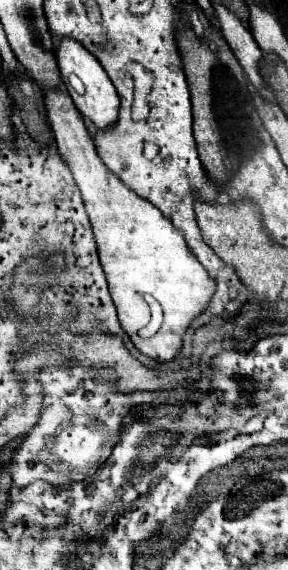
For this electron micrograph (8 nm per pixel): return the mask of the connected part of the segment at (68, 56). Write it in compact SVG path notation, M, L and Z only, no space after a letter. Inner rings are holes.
M67 37L61 39L61 43L59 43L59 47L57 47L55 53L57 53L59 71L61 71L61 81L65 83L67 91L69 91L71 99L75 101L77 109L81 111L81 115L87 117L87 119L89 119L95 127L99 127L99 129L103 129L103 127L107 127L107 125L113 125L115 119L117 119L117 109L119 109L119 95L117 95L115 87L113 87L111 79L109 79L107 73L103 71L103 67L97 63L97 59L95 59L81 43L77 43L75 39L67 39ZM69 73L75 73L75 75L83 81L83 85L85 85L85 93L83 93L83 95L77 93L77 91L67 83Z

